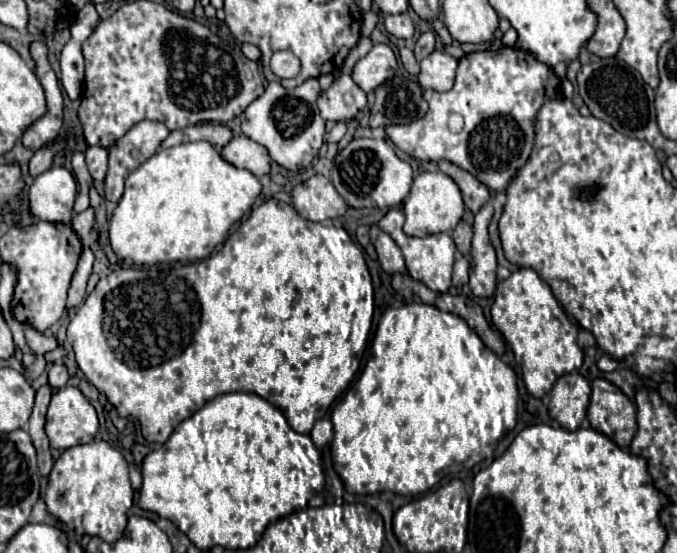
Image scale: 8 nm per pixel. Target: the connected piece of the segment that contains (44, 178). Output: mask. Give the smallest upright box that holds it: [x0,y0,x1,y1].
[28,167,76,223]

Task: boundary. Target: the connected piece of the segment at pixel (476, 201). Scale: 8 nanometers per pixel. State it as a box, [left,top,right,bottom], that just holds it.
[438,161,490,213]

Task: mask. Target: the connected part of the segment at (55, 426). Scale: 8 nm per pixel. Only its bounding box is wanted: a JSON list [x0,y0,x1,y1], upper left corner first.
[46,387,98,451]

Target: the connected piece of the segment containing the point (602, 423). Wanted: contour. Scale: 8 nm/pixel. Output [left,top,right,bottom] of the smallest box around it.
[588,379,636,449]

